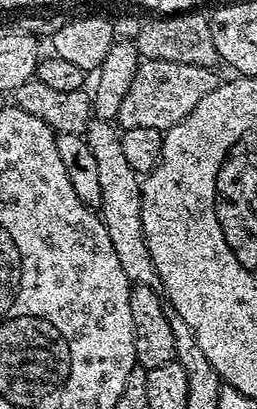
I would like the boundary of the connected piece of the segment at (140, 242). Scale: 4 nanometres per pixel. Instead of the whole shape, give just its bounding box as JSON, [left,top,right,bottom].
[83,117,161,291]

